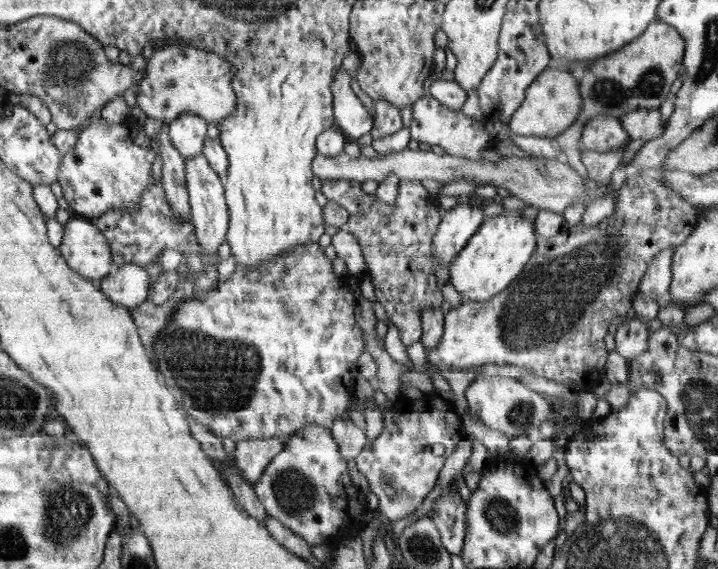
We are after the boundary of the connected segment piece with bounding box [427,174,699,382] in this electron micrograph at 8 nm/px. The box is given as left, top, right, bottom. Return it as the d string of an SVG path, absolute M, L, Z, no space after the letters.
M641 174L641 178L641 184L625 182L621 186L621 196L613 214L597 226L585 228L579 222L551 238L535 236L537 248L533 248L531 260L521 276L499 296L493 296L491 302L477 306L465 300L459 308L447 314L443 340L437 346L427 346L429 364L441 372L469 370L469 366L481 364L511 364L533 370L533 374L555 382L563 382L565 374L571 382L583 380L587 374L595 374L595 370L607 360L607 350L603 346L607 326L615 316L623 316L629 308L633 308L631 300L635 298L639 282L643 280L651 260L667 248L679 248L697 224L699 208L681 200L667 186L661 186L653 174Z

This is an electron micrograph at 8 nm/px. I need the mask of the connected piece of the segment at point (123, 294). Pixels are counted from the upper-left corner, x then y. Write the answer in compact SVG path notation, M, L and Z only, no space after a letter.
M127 264L115 268L105 280L101 280L101 288L109 294L109 298L117 304L127 306L127 310L145 304L151 296L153 282L149 268L139 264Z

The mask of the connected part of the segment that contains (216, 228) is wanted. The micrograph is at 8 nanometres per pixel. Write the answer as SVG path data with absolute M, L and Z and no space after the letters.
M205 154L189 156L187 158L187 190L189 190L189 204L191 204L191 222L197 228L197 236L201 240L201 246L205 254L217 254L217 248L223 244L223 240L229 236L229 226L231 226L231 214L229 214L229 204L227 204L227 190L225 182L219 178L217 170L213 170L213 164Z

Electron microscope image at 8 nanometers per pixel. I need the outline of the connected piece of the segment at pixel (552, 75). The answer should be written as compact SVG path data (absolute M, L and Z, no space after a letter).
M551 64L529 84L529 88L525 90L525 100L511 114L507 126L517 136L543 136L549 140L559 132L567 130L575 122L577 114L581 112L581 106L583 106L581 90L571 72Z

